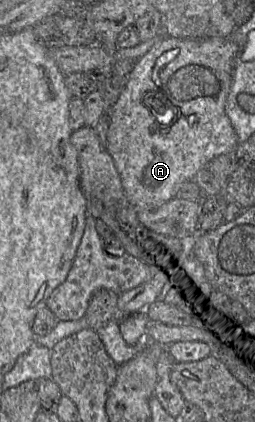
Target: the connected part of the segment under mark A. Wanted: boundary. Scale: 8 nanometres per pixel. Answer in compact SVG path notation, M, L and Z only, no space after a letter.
M164 36L158 39L154 46L142 58L136 61L126 87L120 94L117 102L110 107L112 121L108 136L106 137L106 149L113 158L128 200L137 209L153 210L170 199L177 197L181 185L186 181L193 180L196 173L208 162L222 154L234 152L238 144L238 136L231 120L226 114L225 105L233 80L237 51L238 46L231 37L180 39Z

